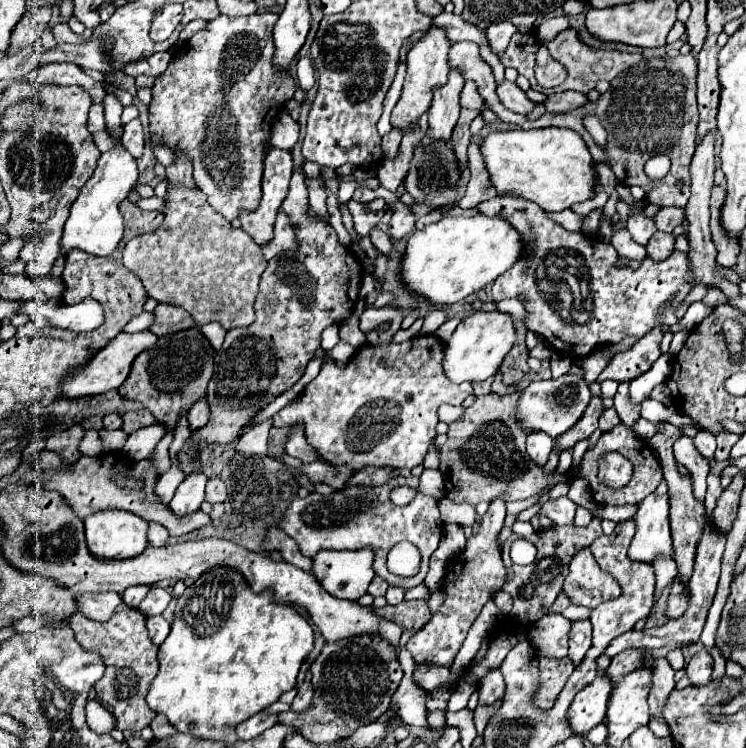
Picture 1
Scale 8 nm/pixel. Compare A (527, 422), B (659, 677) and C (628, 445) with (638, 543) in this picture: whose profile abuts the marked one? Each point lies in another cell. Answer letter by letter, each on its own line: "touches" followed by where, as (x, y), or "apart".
A: apart
B: apart
C: touches (645, 497)

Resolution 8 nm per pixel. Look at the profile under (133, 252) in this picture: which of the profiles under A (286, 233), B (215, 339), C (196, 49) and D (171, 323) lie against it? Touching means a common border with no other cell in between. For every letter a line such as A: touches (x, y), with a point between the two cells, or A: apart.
A: touches (263, 254)
B: touches (217, 323)
C: touches (211, 206)
D: touches (180, 308)

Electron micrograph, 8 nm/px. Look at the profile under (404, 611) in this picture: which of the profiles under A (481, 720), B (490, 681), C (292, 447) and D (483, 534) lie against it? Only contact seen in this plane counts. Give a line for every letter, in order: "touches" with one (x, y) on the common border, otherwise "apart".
A: apart
B: apart
C: apart
D: touches (426, 623)

